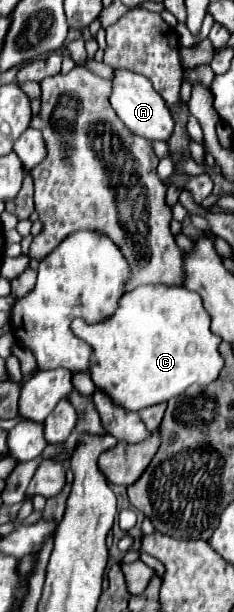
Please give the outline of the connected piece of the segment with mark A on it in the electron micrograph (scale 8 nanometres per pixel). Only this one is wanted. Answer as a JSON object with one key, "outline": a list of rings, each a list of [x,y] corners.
{"outline":[[[116,69],[116,75],[112,79],[110,103],[120,121],[130,129],[130,133],[136,133],[138,137],[144,137],[148,141],[168,141],[168,137],[172,137],[172,111],[168,109],[168,105],[164,105],[164,99],[152,89],[152,83],[146,77],[126,69]]]}

